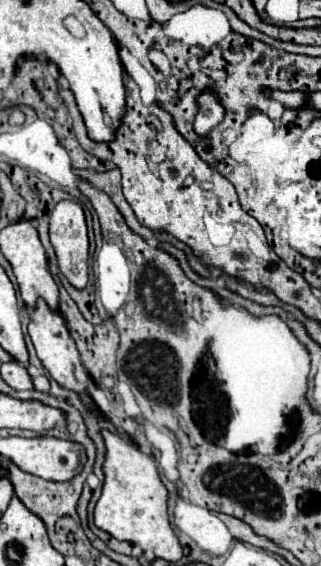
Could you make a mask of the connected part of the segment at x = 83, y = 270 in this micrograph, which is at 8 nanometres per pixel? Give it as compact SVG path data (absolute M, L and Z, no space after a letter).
M61 201L55 205L55 209L51 213L49 235L51 235L51 245L55 249L57 265L59 265L61 273L67 277L67 281L73 287L83 289L89 281L89 237L87 237L85 213L77 201Z

